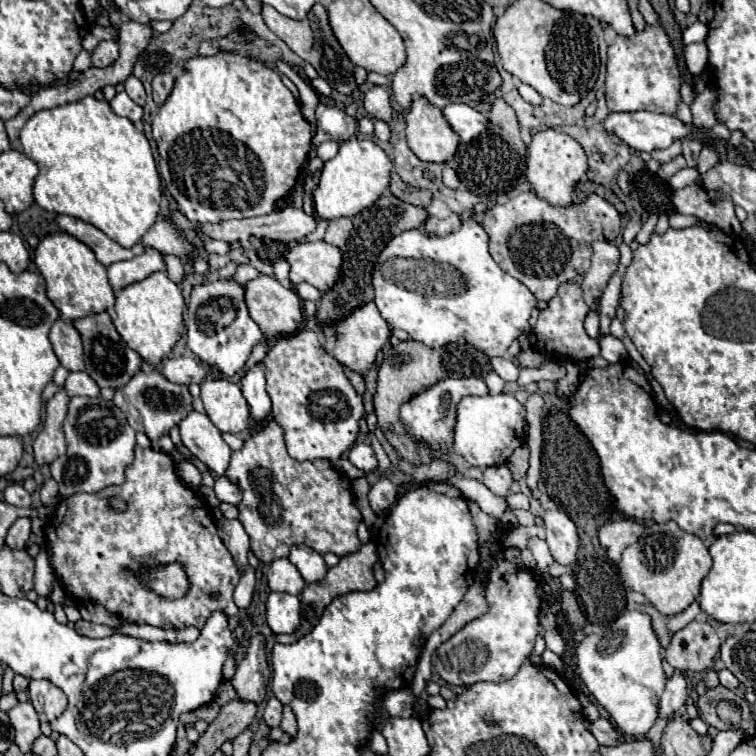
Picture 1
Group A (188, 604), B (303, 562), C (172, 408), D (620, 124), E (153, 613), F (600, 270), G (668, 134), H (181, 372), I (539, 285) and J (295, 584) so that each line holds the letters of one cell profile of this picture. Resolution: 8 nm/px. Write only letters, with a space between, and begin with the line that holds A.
A E
B
C
D G
F
H
I
J

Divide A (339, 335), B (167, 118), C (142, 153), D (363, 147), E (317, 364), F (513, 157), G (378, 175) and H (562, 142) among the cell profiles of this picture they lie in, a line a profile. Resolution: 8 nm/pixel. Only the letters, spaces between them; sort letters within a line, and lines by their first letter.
A
B
C
D G
E
F
H

